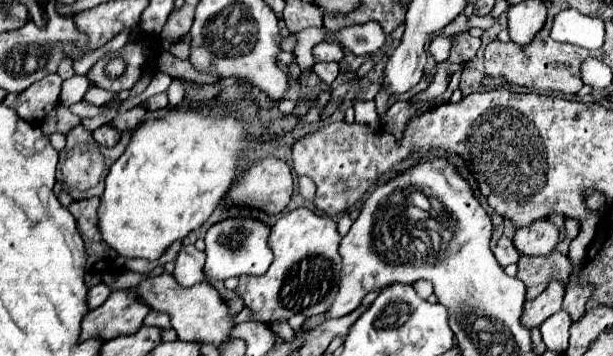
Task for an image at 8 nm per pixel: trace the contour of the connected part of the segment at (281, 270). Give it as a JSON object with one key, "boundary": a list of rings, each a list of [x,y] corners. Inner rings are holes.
{"boundary":[[[305,207],[285,213],[271,227],[269,247],[275,257],[269,271],[261,277],[241,275],[239,285],[235,287],[235,293],[251,311],[251,321],[271,325],[279,319],[289,319],[295,313],[313,317],[327,311],[339,291],[339,241],[341,235],[337,233],[337,225],[331,217],[321,217]]]}

